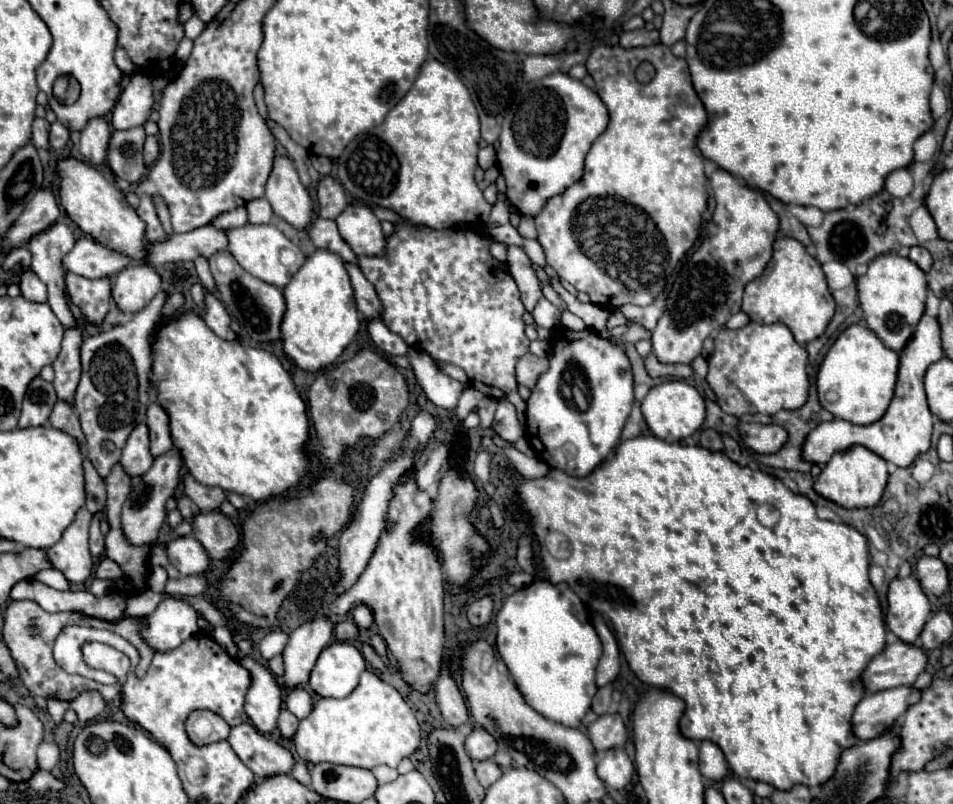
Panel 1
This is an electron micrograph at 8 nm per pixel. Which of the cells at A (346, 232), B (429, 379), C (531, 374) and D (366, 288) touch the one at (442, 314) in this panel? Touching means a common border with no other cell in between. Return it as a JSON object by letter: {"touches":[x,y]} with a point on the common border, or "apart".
{"A":{"touches":[377,255]},"B":{"touches":[424,351]},"C":{"touches":[515,367]},"D":{"touches":[374,289]}}

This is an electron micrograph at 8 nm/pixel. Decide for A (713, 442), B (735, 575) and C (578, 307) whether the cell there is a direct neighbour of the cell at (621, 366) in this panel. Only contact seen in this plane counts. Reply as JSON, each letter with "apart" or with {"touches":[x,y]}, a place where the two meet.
{"A":"apart","B":{"touches":[591,471]},"C":{"touches":[592,330]}}

